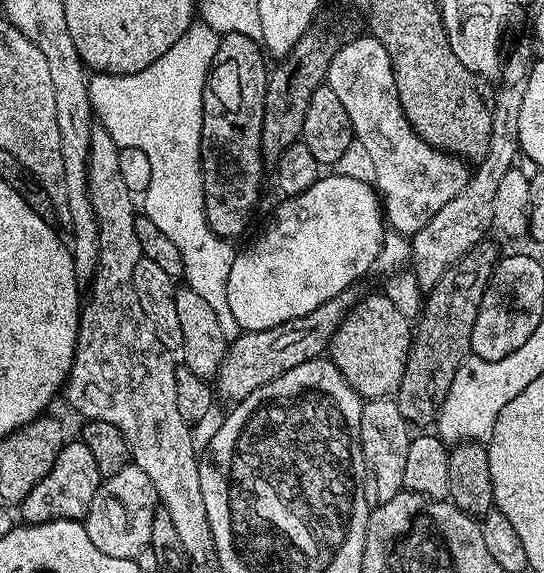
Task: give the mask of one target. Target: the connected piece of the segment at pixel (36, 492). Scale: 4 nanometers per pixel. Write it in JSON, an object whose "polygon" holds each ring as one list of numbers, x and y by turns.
{"polygon":[[69,439,64,449,54,458,54,466,50,466,50,474,26,494,26,498,18,505,18,516,24,524,45,524,51,520,83,521,90,510,90,502,100,488,102,477,98,470,98,462,94,462,94,454,84,445,83,439]]}

